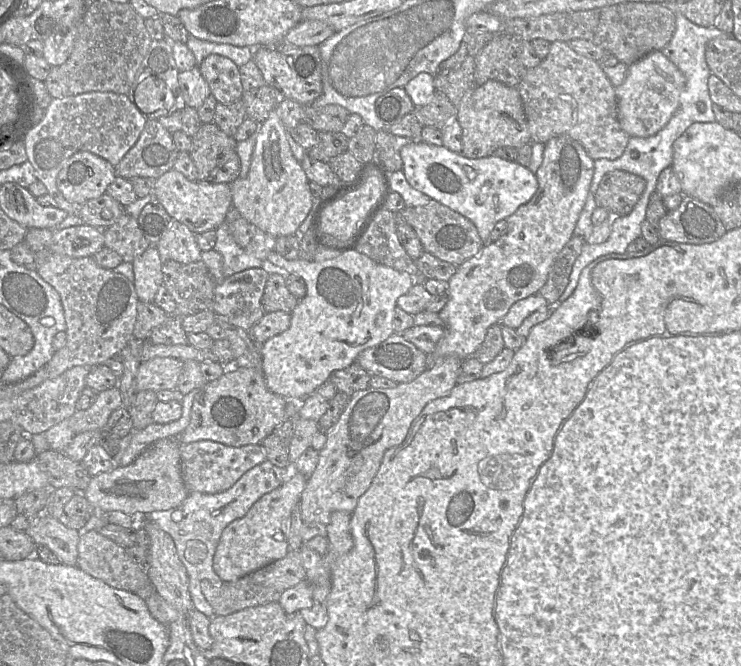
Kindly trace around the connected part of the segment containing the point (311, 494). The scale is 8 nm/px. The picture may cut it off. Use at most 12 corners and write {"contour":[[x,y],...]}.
{"contour":[[449,356],[350,396],[326,432],[302,521],[352,513],[384,453],[457,385]]}

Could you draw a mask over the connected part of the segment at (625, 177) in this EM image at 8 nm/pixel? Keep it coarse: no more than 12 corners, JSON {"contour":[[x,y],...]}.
{"contour":[[608,172],[594,193],[612,217],[629,215],[646,181]]}

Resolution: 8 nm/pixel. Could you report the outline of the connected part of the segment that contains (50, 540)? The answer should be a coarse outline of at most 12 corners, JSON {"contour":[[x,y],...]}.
{"contour":[[41,514],[25,531],[76,566],[80,534]]}

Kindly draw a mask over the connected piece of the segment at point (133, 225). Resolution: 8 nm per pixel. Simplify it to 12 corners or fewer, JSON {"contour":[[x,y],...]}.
{"contour":[[124,212],[104,232],[104,246],[132,262],[149,246]]}

